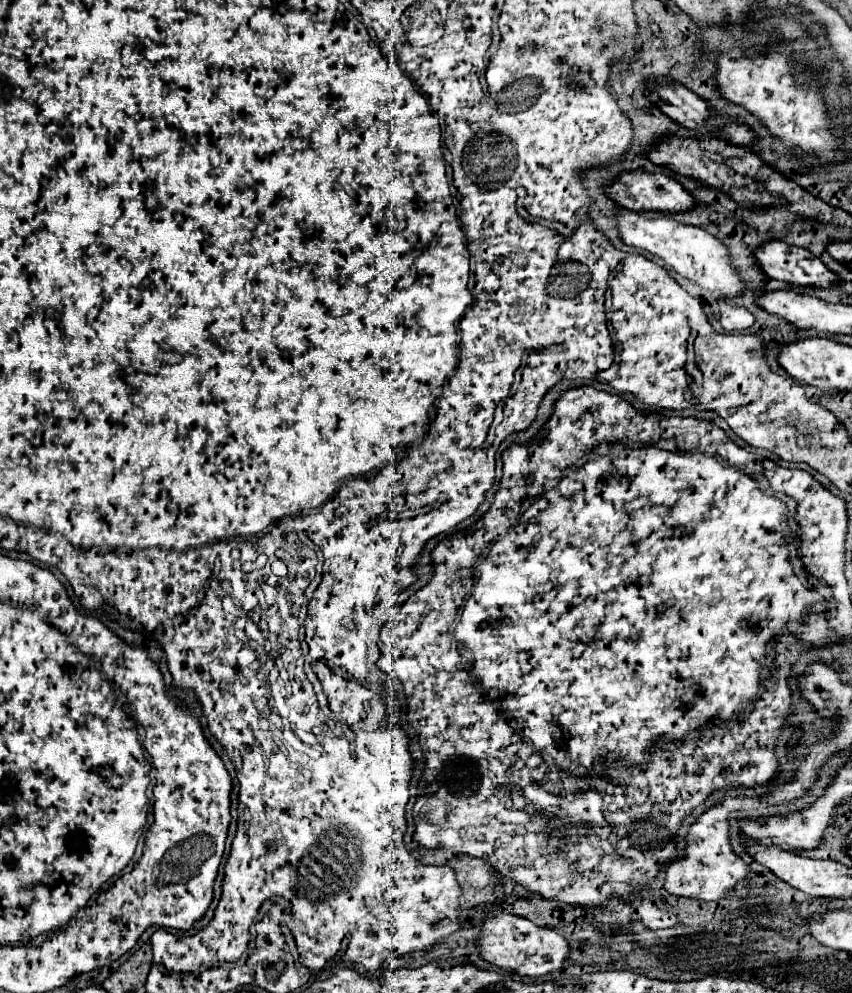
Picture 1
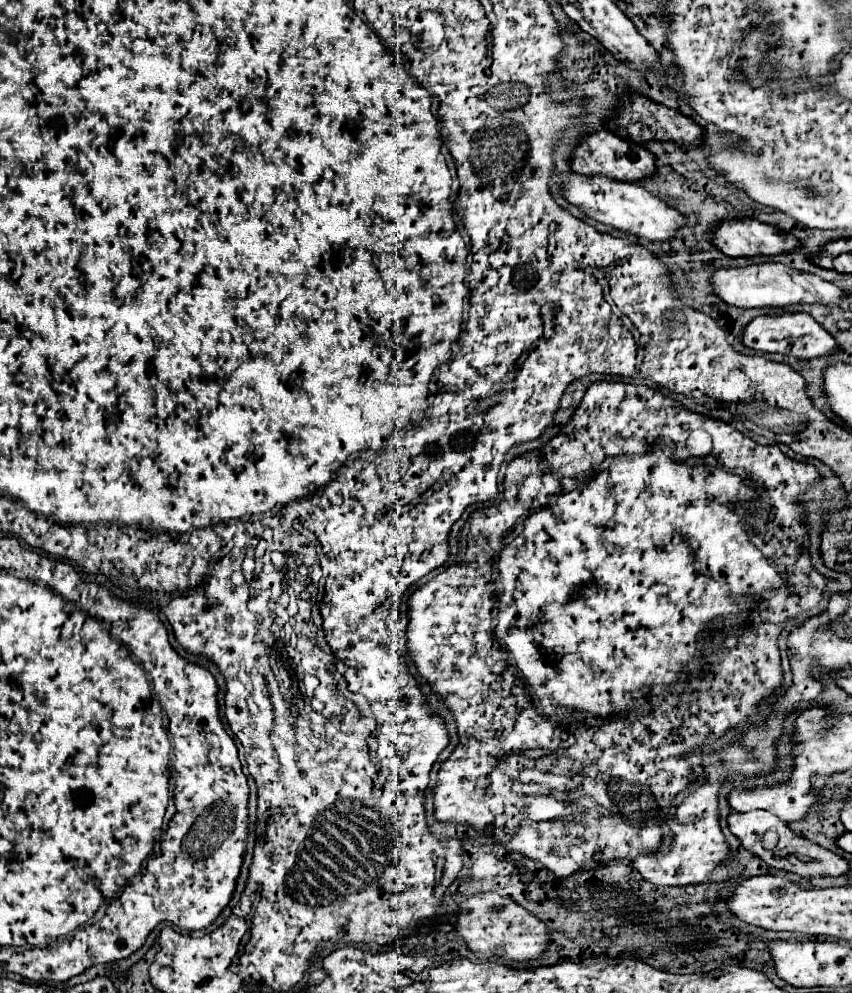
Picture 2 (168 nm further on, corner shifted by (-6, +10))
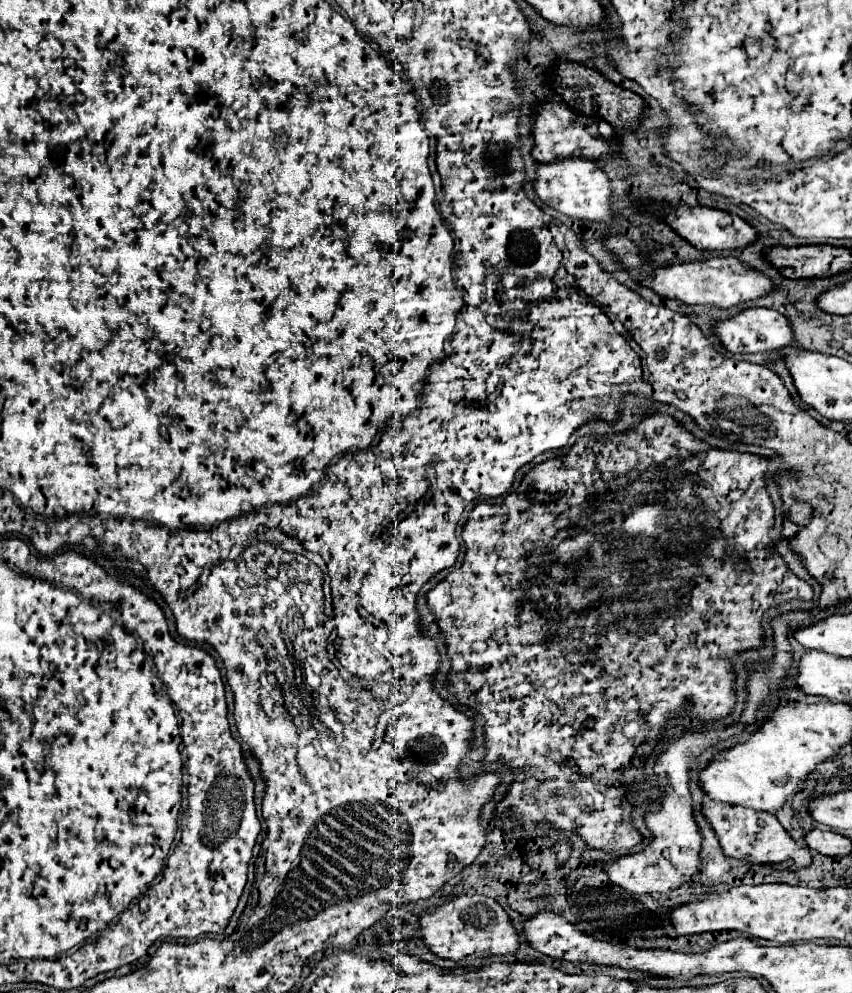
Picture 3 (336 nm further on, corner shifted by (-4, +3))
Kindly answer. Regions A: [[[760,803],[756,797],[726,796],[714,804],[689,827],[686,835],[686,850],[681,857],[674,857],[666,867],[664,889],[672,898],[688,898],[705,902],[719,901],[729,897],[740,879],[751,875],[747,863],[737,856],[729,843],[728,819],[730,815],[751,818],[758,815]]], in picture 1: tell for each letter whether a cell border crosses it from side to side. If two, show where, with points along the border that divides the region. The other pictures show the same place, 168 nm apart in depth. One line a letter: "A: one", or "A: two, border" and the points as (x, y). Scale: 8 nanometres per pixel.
A: one

